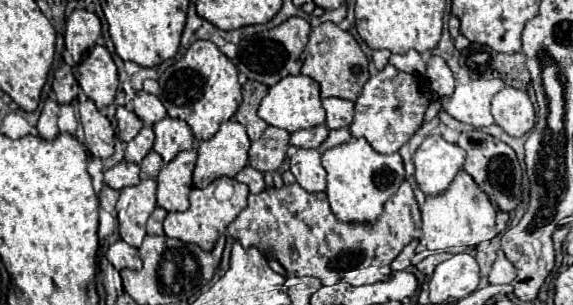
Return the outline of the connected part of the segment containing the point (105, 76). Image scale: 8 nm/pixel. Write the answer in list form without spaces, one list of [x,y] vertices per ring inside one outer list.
[[[94,46],[88,56],[78,64],[78,84],[84,90],[84,94],[88,98],[94,100],[96,108],[106,108],[114,102],[116,98],[116,90],[118,90],[118,74],[116,74],[116,64],[110,56],[110,52],[104,46]]]

